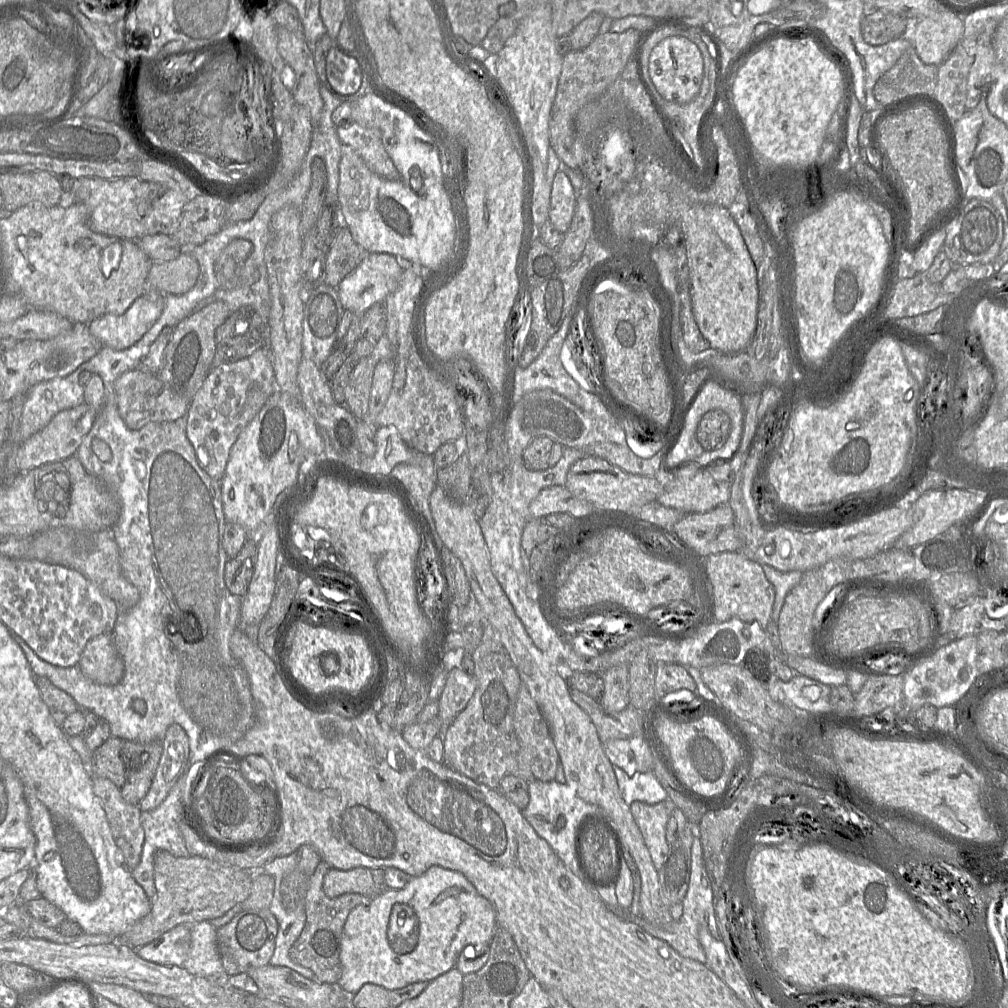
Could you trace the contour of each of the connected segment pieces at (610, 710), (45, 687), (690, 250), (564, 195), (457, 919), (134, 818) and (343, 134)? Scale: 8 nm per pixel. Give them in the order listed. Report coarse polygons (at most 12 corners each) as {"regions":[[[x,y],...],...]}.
{"regions":[[[629,665],[601,674],[598,701],[608,714],[628,706]],[[43,676],[35,677],[57,725],[79,709],[73,698]],[[726,208],[683,211],[692,311],[711,348],[743,350],[758,282]],[[555,173],[549,220],[565,233],[576,206],[569,177]],[[432,866],[352,909],[337,983],[392,991],[489,945],[495,909]],[[93,776],[93,791],[132,871],[145,839],[138,805],[109,779]],[[353,122],[336,128],[378,176],[402,180],[379,132]]]}

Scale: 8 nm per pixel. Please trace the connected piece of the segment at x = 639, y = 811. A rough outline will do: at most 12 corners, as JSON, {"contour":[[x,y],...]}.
{"contour":[[657,804],[629,807],[659,871],[671,847],[667,824],[677,806]]}

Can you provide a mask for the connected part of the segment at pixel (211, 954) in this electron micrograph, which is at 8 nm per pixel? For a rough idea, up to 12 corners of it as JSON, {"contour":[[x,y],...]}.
{"contour":[[190,926],[191,948],[183,967],[209,977],[223,971],[217,929]]}

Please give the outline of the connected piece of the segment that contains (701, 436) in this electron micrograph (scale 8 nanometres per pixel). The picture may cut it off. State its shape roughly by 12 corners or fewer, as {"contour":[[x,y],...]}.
{"contour":[[722,410],[700,419],[696,439],[705,451],[721,448],[731,433]]}

